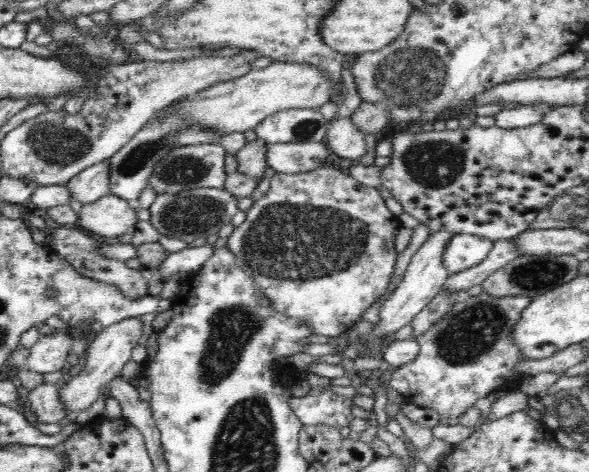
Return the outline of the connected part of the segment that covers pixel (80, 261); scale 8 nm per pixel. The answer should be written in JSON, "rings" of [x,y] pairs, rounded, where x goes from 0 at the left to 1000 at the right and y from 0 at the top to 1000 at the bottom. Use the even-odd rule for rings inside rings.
{"rings":[[[112,477],[92,487],[81,485],[78,494],[88,506],[85,525],[92,525],[93,534],[110,547],[139,585],[180,602],[194,602],[205,614],[207,627],[224,636],[234,636],[234,631],[251,625],[248,587],[238,572],[219,568],[211,551],[177,547],[165,536],[165,517],[173,515],[171,506],[161,506],[160,500],[132,485],[115,485]]]}

